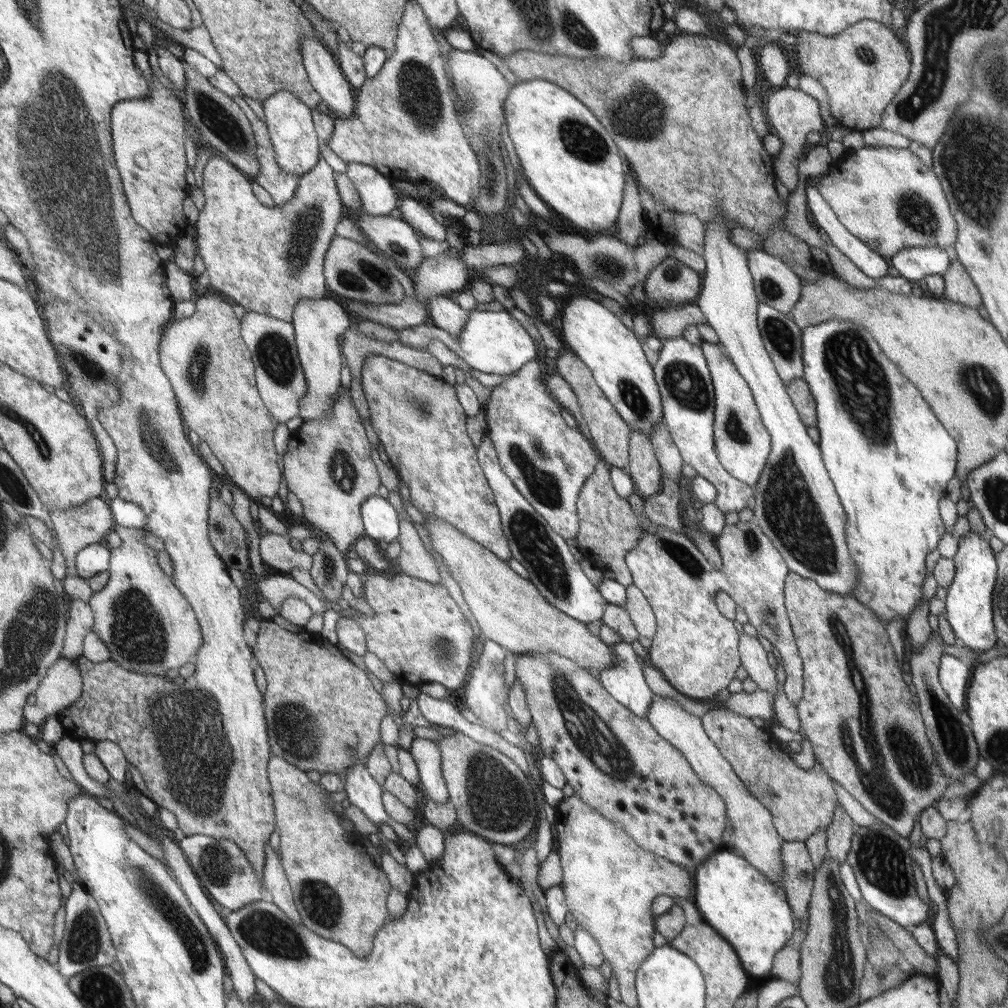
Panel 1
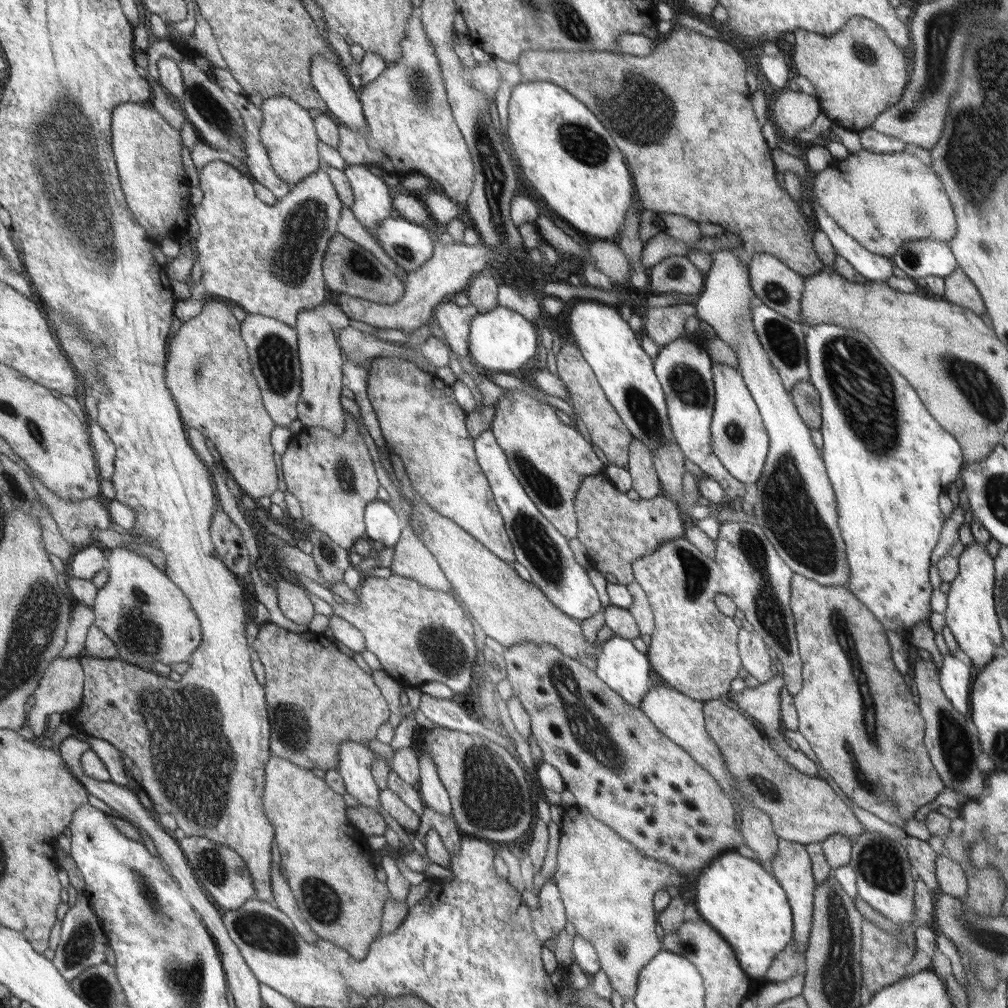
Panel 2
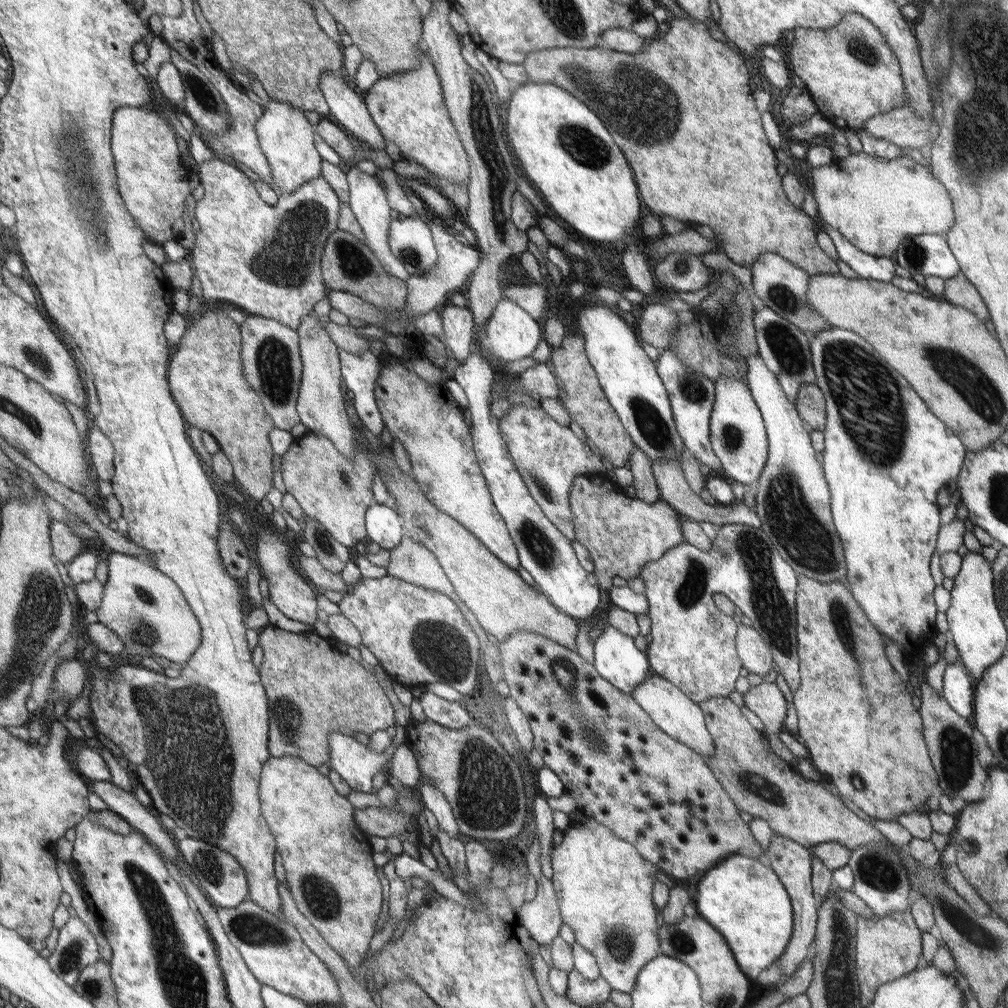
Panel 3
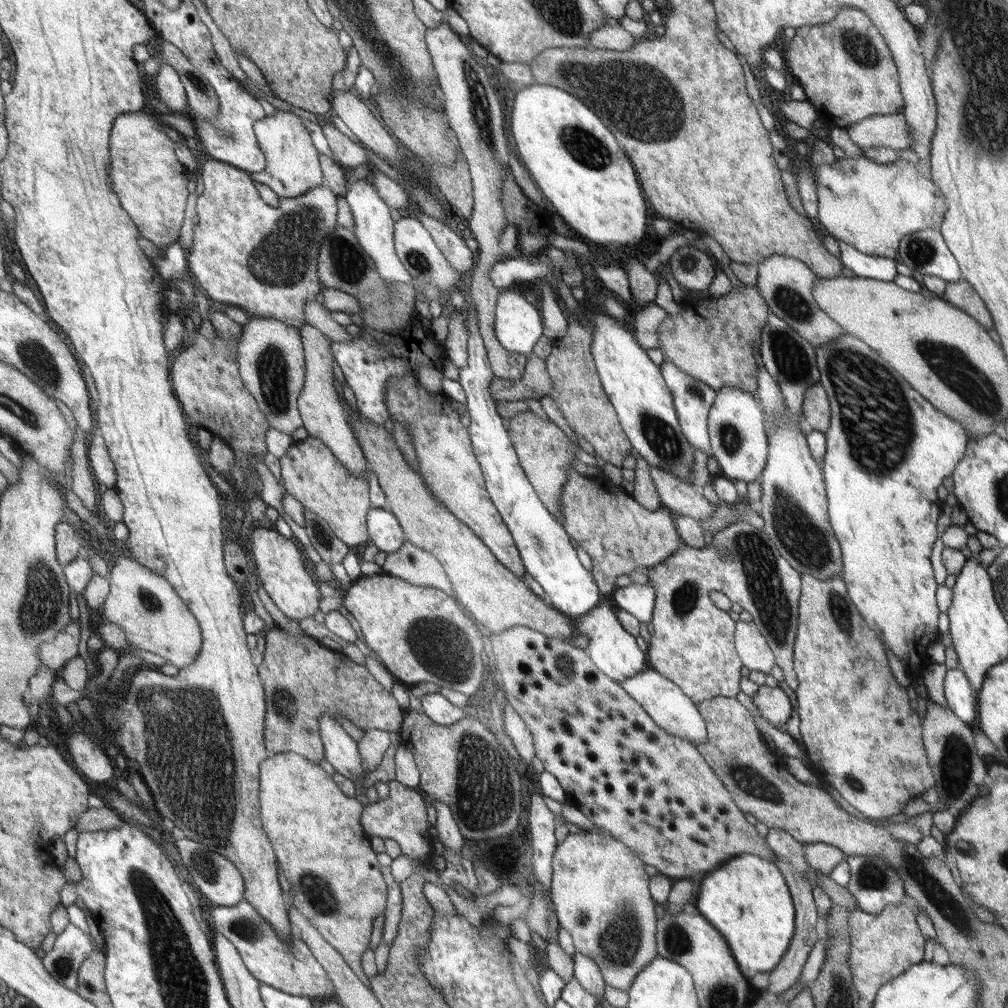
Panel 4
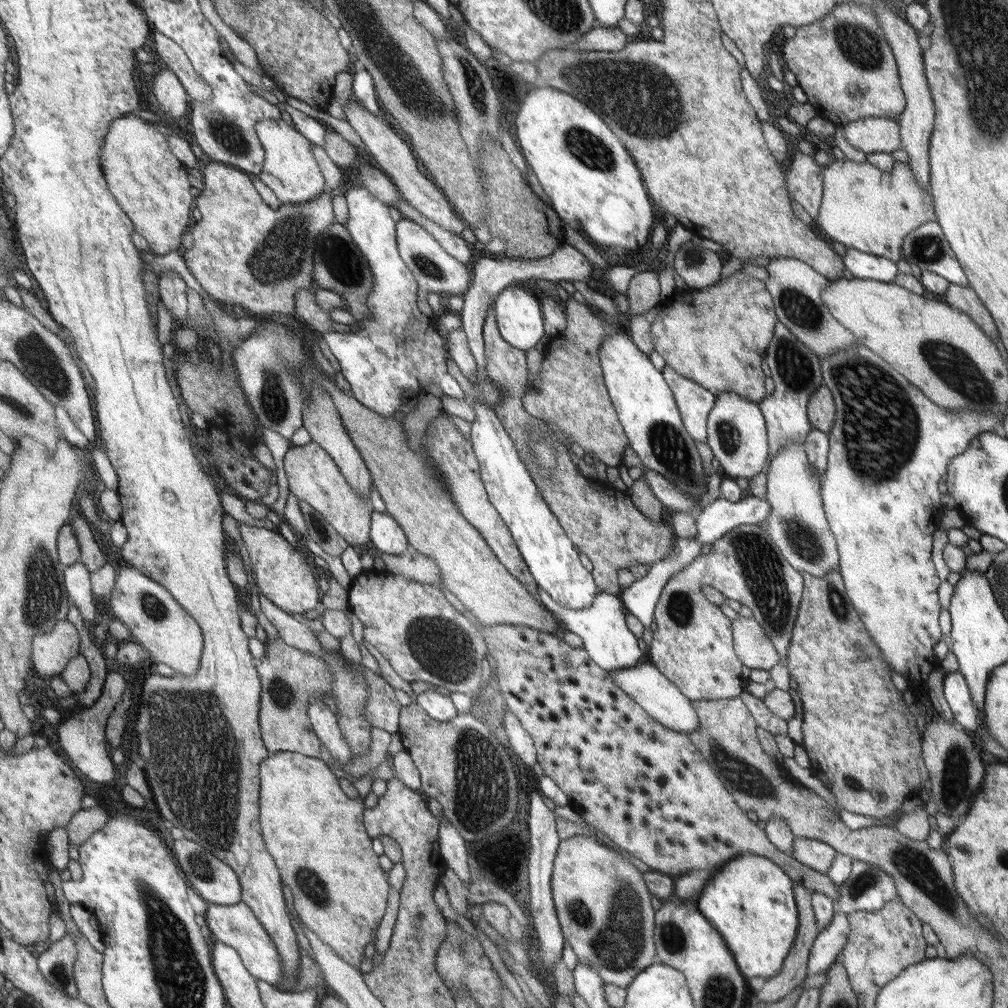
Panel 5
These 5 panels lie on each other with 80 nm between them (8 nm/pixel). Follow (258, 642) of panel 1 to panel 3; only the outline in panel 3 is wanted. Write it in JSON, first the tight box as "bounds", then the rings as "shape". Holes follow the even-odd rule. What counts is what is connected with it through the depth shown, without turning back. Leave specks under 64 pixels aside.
{"bounds":[257,624,393,767],"shape":[[[267,624],[258,634],[257,646],[263,653],[259,676],[261,684],[267,684],[268,754],[271,757],[294,756],[311,767],[329,765],[328,734],[338,732],[352,737],[356,732],[371,736],[376,730],[385,730],[393,724],[393,710],[385,698],[375,676],[365,672],[346,652],[333,650],[316,632],[295,634]]]}

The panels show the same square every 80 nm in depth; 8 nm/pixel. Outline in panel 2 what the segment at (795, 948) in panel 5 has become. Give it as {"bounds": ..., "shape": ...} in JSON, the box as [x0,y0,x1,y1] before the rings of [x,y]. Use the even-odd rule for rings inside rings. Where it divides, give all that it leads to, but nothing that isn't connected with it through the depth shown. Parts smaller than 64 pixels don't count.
{"bounds":[766,839,816,953],"shape":[[[779,839],[778,851],[772,856],[766,867],[785,890],[786,899],[789,901],[793,914],[793,939],[791,943],[794,944],[798,953],[803,953],[809,940],[809,930],[814,914],[813,892],[816,884],[814,883],[810,858],[803,845]]]}

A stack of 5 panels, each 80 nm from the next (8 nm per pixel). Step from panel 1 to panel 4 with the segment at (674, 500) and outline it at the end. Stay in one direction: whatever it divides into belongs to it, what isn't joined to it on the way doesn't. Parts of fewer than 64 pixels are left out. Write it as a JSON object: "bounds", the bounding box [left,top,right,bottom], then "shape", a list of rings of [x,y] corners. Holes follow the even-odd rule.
{"bounds":[559,468,682,592],"shape":[[[567,468],[567,480],[559,498],[562,516],[560,522],[564,531],[589,555],[591,573],[594,574],[599,592],[613,592],[617,576],[628,576],[639,567],[650,569],[655,564],[662,563],[682,545],[677,525],[674,523],[675,515],[667,507],[661,505],[652,511],[646,509],[635,499],[631,500],[621,486],[615,485],[611,488],[611,484],[599,484],[599,494],[591,494],[589,486],[595,484],[588,478],[581,478],[574,469]]]}

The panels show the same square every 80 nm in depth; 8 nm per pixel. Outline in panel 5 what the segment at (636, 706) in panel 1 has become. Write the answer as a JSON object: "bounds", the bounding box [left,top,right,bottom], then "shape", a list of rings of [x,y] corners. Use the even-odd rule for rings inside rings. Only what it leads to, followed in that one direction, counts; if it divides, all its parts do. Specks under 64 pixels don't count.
{"bounds":[536,588,643,673],"shape":[[[536,588],[536,595],[547,610],[559,620],[561,628],[576,634],[583,641],[583,649],[586,649],[590,659],[599,668],[609,673],[639,664],[639,658],[643,656],[643,653],[637,647],[637,638],[634,633],[627,628],[625,608],[622,607],[622,601],[619,600],[618,595],[598,592],[589,608],[580,608],[579,610],[559,606],[542,588]]]}

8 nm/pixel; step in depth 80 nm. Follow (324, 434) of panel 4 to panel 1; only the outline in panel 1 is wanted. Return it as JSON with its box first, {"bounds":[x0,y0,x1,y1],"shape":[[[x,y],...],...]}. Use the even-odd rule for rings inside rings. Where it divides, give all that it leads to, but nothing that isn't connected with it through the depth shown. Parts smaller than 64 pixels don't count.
{"bounds":[291,298,349,422],"shape":[[[301,298],[295,304],[291,325],[294,328],[294,341],[301,362],[302,372],[308,384],[306,396],[300,401],[298,416],[303,422],[307,420],[327,420],[330,412],[333,394],[338,391],[339,368],[341,368],[341,352],[337,344],[337,336],[343,334],[349,324],[349,316],[345,310],[332,298],[313,300]]]}

